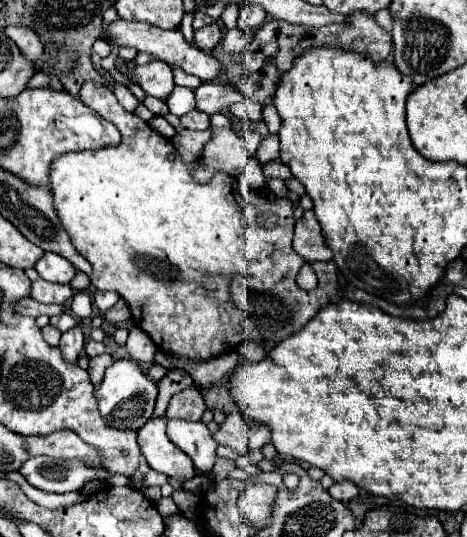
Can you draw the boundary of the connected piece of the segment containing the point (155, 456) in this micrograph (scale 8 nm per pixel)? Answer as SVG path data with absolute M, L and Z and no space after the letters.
M165 417L147 421L139 429L139 437L137 437L141 453L145 455L149 467L153 471L159 471L179 483L193 479L197 469L193 467L191 457L185 455L175 443L169 441L165 429L167 429Z

